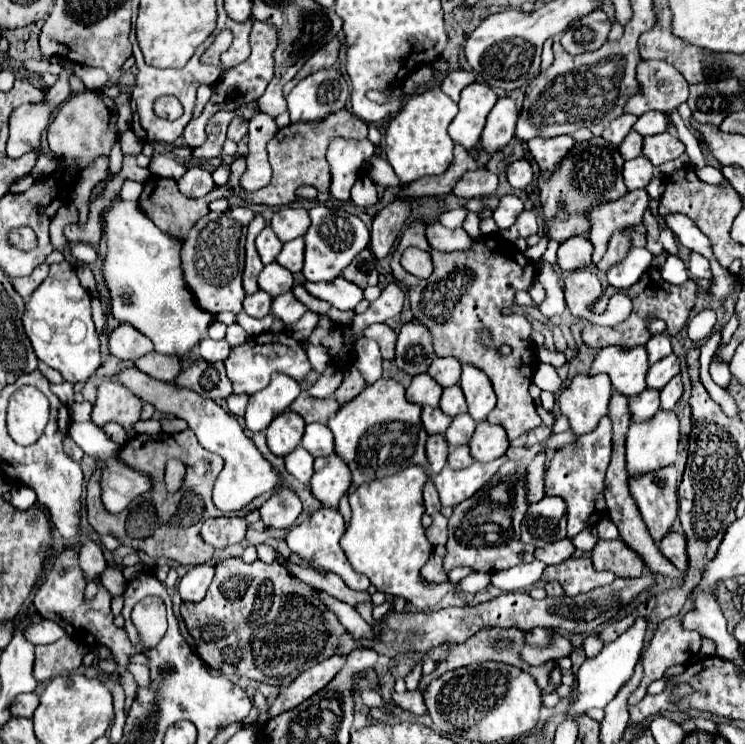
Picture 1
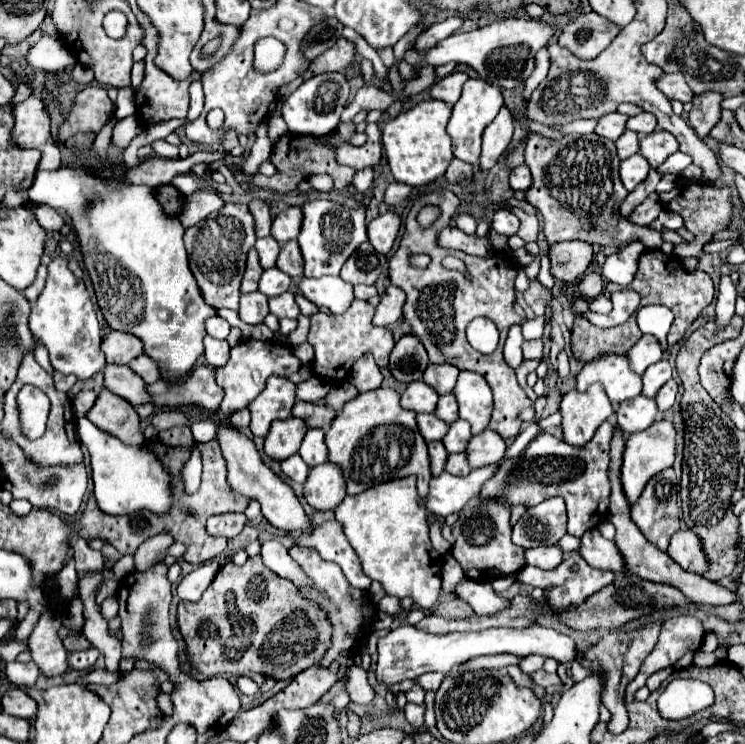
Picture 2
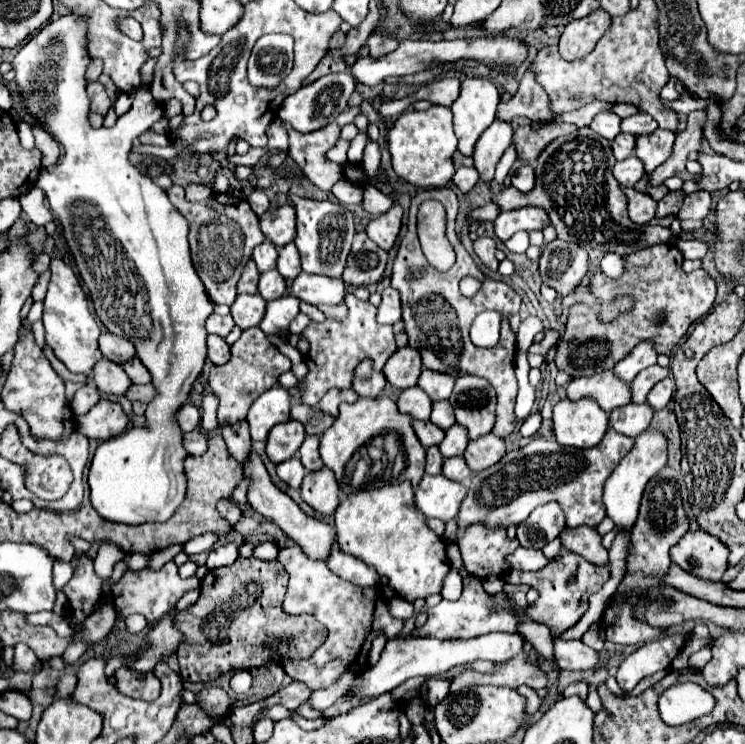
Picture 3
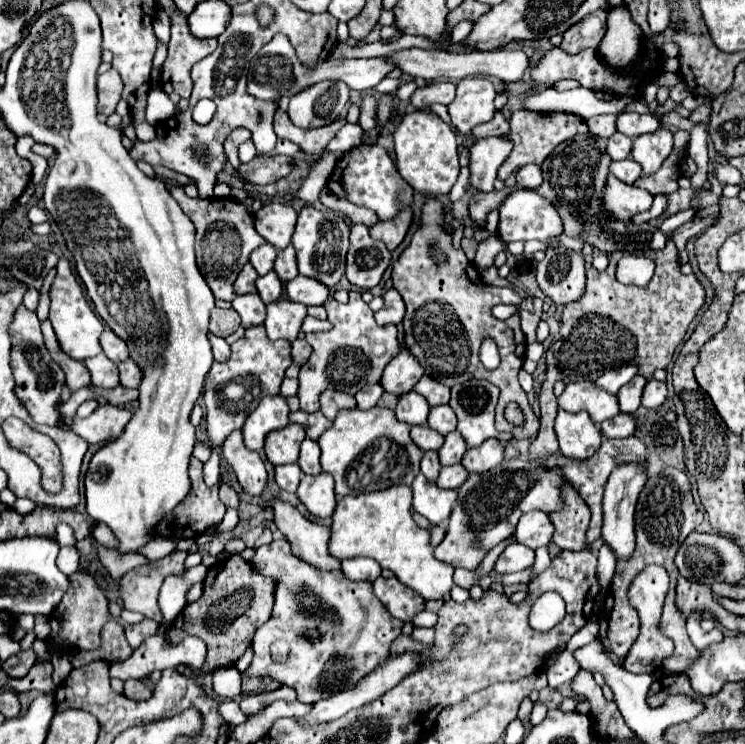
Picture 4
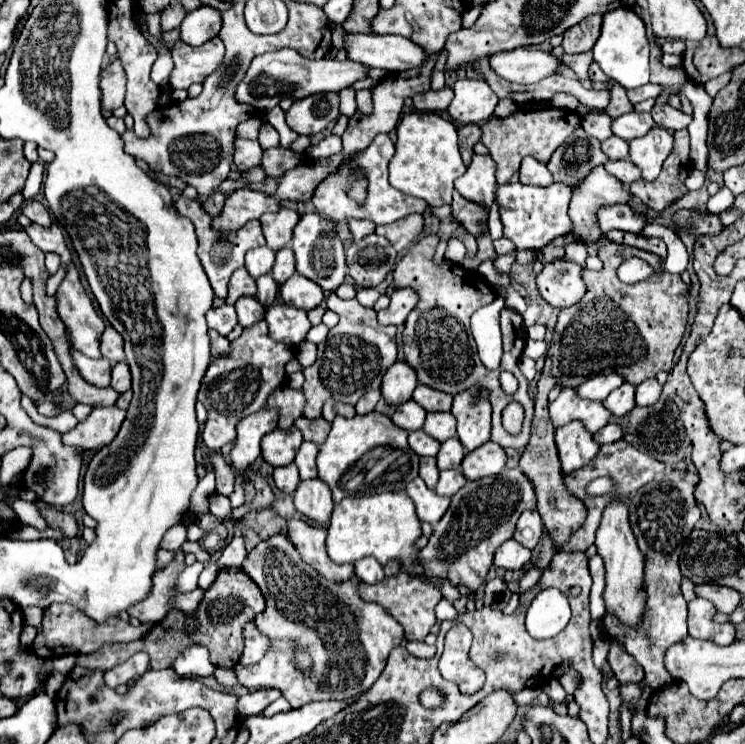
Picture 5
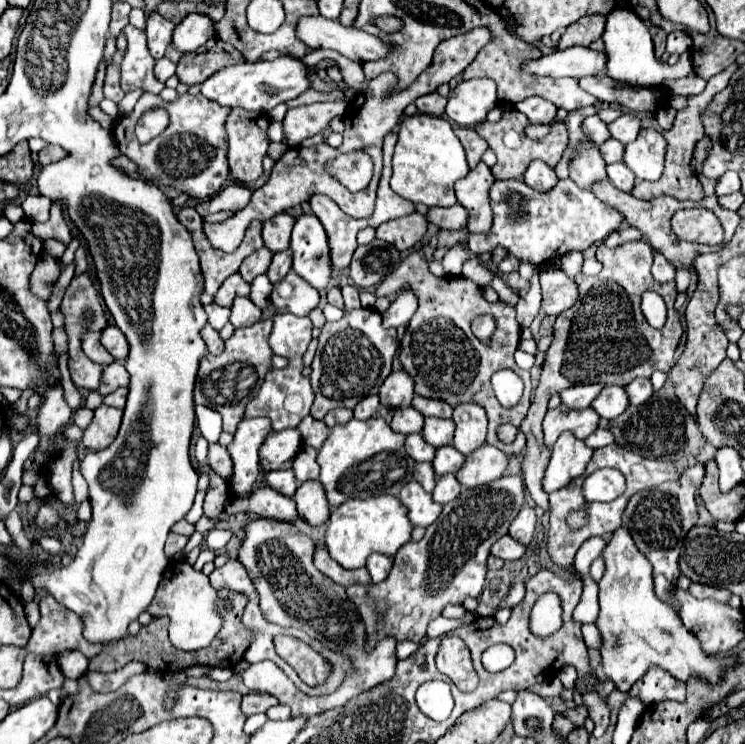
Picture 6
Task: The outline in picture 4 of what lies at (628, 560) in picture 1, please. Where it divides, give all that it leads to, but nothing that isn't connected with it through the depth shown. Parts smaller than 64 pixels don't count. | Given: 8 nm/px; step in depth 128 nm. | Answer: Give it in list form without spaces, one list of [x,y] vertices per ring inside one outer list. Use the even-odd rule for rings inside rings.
[[[568,482],[562,484],[562,502],[558,512],[550,512],[554,524],[552,542],[562,550],[584,550],[590,508]]]

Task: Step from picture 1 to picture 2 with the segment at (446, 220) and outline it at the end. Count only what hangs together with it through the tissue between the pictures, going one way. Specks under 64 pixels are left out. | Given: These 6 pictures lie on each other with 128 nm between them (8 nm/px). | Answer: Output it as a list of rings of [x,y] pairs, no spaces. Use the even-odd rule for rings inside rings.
[[[458,214],[456,216],[456,226],[468,234],[476,232],[476,220],[470,214]]]

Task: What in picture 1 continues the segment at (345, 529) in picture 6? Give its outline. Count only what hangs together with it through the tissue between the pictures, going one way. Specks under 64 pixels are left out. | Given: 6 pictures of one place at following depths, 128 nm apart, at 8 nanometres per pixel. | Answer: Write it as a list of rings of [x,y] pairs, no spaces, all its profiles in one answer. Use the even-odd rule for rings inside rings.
[[[406,468],[404,472],[398,472],[394,476],[386,476],[384,480],[376,480],[372,484],[362,484],[350,494],[350,508],[352,508],[352,518],[346,534],[342,536],[340,544],[352,564],[352,568],[364,576],[370,578],[370,582],[384,594],[390,596],[400,596],[408,602],[412,602],[418,610],[434,610],[444,594],[455,592],[455,589],[462,592],[477,593],[487,587],[491,582],[491,574],[474,572],[460,580],[459,582],[446,582],[442,584],[426,584],[424,578],[420,576],[420,568],[428,562],[432,554],[432,544],[426,540],[426,530],[420,522],[424,514],[424,500],[422,500],[422,488],[426,482],[426,472],[424,468]]]

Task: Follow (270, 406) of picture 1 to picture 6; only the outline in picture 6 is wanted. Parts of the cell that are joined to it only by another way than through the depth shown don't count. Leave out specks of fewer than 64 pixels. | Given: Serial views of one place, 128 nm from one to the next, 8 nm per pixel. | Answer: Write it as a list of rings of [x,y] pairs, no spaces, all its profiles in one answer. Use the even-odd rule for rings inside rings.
[[[244,418],[238,424],[234,440],[228,444],[228,452],[234,462],[232,494],[240,496],[252,490],[252,484],[258,476],[258,448],[264,438],[270,434],[272,426],[264,418]]]

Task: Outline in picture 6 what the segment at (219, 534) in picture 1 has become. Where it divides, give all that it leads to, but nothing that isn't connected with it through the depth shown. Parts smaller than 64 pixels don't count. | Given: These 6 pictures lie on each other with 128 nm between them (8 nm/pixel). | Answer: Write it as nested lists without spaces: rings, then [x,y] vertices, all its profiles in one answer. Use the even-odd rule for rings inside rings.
[[[210,444],[208,446],[208,464],[224,478],[228,480],[228,476],[232,474],[232,460],[228,450],[222,444]]]

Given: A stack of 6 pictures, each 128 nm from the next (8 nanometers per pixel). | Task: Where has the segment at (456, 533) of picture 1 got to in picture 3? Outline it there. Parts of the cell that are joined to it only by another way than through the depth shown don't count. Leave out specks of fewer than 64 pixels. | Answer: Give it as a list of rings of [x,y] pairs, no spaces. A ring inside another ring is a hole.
[[[472,524],[472,528],[458,534],[458,546],[466,570],[482,580],[492,574],[504,576],[508,572],[504,556],[514,552],[518,542],[508,540],[504,528],[480,528],[480,524]]]

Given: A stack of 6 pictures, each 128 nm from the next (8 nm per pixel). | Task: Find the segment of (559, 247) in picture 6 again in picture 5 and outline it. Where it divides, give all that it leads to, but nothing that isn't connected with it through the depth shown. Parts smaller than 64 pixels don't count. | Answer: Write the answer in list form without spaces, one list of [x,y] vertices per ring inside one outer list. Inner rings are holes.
[[[508,182],[498,186],[496,202],[500,208],[500,220],[504,224],[504,238],[512,240],[518,250],[540,250],[556,238],[568,236],[574,228],[568,216],[570,198],[572,188],[566,182],[556,182],[546,188],[524,186],[520,182]],[[612,204],[612,206],[602,206],[598,210],[598,228],[600,228],[600,238],[604,238],[610,230],[624,230],[624,232],[640,232],[642,226],[646,224],[646,216],[640,216],[632,212],[626,204]]]

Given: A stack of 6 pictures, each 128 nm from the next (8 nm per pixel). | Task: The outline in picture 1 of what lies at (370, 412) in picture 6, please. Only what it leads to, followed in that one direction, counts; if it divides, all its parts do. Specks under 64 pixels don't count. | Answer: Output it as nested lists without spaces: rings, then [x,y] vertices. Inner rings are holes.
[[[360,340],[356,344],[356,354],[354,354],[354,368],[362,374],[366,384],[374,384],[382,376],[382,358],[378,344],[374,340]]]

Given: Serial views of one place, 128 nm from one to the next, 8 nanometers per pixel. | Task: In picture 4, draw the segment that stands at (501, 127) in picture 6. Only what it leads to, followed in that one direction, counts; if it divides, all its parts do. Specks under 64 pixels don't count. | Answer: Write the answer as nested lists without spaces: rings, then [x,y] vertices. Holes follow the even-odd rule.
[[[520,110],[520,112],[514,112],[510,116],[510,132],[506,134],[508,140],[514,144],[510,156],[504,160],[504,164],[500,166],[498,170],[498,178],[504,182],[512,172],[516,172],[518,168],[522,168],[524,164],[542,164],[548,154],[564,140],[572,138],[574,134],[584,134],[588,132],[588,126],[584,122],[584,118],[576,116],[576,114],[566,114],[566,112],[526,112],[526,110]]]

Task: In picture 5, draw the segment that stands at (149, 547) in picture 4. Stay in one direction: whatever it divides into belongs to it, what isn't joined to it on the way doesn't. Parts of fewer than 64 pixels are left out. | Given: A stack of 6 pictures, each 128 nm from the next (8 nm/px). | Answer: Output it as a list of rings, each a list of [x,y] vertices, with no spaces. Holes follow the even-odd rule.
[[[176,524],[176,526],[172,526],[166,532],[160,548],[164,548],[164,550],[178,550],[184,540],[186,540],[186,528],[182,524]]]

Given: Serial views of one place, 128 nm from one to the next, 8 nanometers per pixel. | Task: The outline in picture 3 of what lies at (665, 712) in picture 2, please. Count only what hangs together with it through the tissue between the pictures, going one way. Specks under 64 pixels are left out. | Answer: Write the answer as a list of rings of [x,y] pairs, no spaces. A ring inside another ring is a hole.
[[[692,682],[679,683],[659,698],[658,709],[664,724],[678,726],[704,716],[704,708],[714,708],[714,696]]]

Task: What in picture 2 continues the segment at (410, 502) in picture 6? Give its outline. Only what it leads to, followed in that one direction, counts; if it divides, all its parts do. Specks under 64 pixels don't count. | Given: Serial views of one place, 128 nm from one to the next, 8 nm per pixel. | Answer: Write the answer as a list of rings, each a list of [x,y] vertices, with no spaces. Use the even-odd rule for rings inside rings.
[[[484,466],[474,468],[468,476],[452,476],[448,472],[442,472],[440,476],[430,480],[428,496],[424,498],[424,504],[430,514],[438,518],[446,518],[448,514],[460,512],[468,500],[476,498],[476,492],[480,492],[480,484],[492,476],[492,468],[496,466]]]

